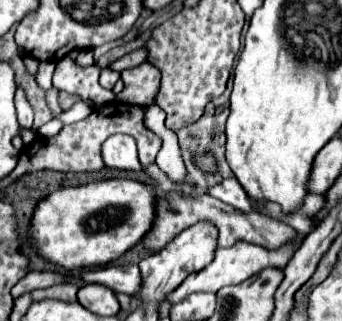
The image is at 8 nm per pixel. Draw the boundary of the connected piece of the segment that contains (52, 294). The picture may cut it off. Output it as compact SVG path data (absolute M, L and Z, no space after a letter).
M62 283L62 285L54 285L54 287L44 289L44 297L64 299L64 301L76 301L76 293L78 293L78 287L70 285L70 283Z

